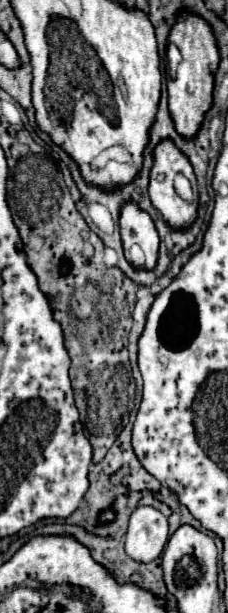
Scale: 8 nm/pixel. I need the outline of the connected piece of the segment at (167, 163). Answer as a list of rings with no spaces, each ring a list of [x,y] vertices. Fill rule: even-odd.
[[[170,137],[162,139],[154,151],[152,151],[152,169],[150,169],[150,183],[148,183],[148,193],[150,193],[150,201],[152,205],[162,213],[164,221],[174,227],[174,229],[186,229],[194,219],[196,219],[196,207],[198,207],[198,191],[196,191],[196,177],[192,171],[192,165],[188,161],[188,157],[174,145],[174,141],[170,141]],[[182,173],[184,177],[188,177],[192,189],[194,189],[194,201],[186,203],[174,189],[174,175]]]

